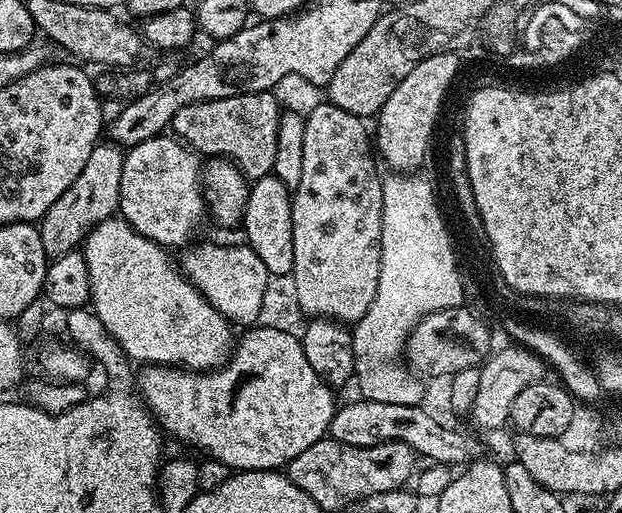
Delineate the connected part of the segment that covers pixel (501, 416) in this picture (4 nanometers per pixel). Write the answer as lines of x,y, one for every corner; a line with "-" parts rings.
518,345
500,346
498,350
487,356
479,367
481,382
477,384
477,397
473,397
473,405
469,418
483,431
495,431
498,427
508,426
513,401
517,401
522,391
534,383
542,383
548,378
549,367
541,356
537,356
529,348

